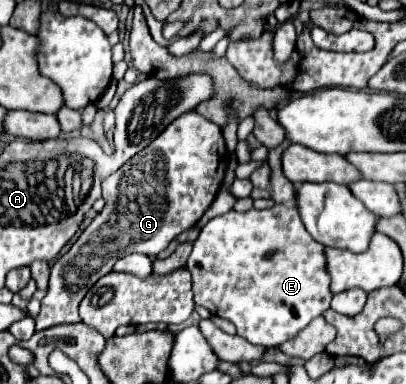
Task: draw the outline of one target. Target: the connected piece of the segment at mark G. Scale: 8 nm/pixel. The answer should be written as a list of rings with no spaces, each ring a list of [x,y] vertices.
[[[188,112],[180,116],[180,120],[168,124],[168,128],[164,128],[164,132],[156,140],[152,140],[152,144],[148,144],[148,148],[138,152],[132,160],[128,160],[122,168],[108,176],[102,182],[102,198],[106,200],[104,210],[92,220],[90,226],[82,230],[74,246],[64,256],[60,256],[50,270],[50,286],[48,294],[42,300],[40,314],[36,316],[36,330],[80,322],[80,300],[104,274],[112,272],[112,266],[116,264],[116,260],[120,260],[120,256],[128,256],[134,252],[156,256],[172,242],[172,238],[192,228],[216,198],[216,192],[220,190],[220,184],[224,180],[228,160],[230,154],[226,150],[220,126],[206,120],[198,112]]]

